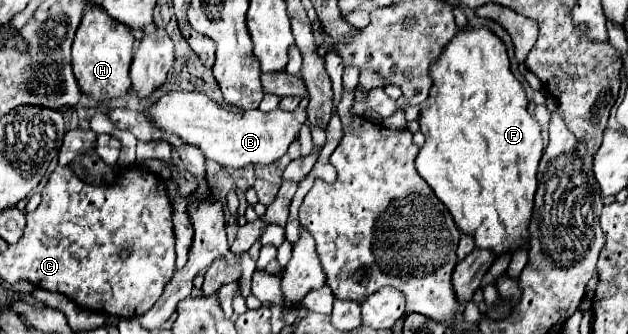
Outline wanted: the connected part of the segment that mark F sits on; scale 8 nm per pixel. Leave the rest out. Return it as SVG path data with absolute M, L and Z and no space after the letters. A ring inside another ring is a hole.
M462 29L456 33L456 37L450 41L450 45L444 47L440 59L432 65L430 69L432 75L432 89L430 89L430 97L426 99L426 107L420 113L420 131L426 137L424 147L420 149L418 157L416 157L416 169L420 173L420 177L424 177L424 181L432 187L432 191L438 195L438 199L446 205L446 209L450 211L454 223L458 225L460 233L464 235L472 235L476 247L480 249L494 249L494 255L504 255L504 253L514 253L520 247L528 247L528 223L532 217L532 207L534 207L534 193L538 187L536 181L536 169L538 169L538 161L542 157L542 135L540 135L540 127L536 123L536 119L526 111L528 107L528 99L526 93L522 89L522 85L518 83L518 79L512 75L510 71L510 61L508 61L508 53L504 43L488 29Z

